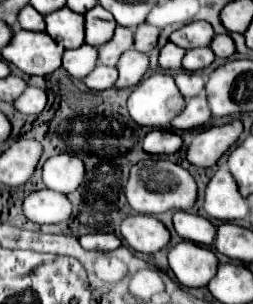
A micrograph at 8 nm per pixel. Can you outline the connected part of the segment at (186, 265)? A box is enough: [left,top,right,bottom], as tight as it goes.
[168,242,218,288]

